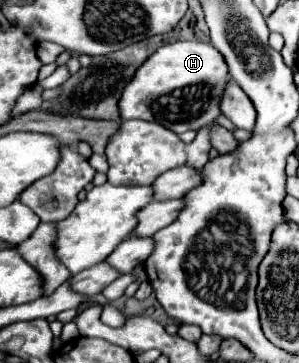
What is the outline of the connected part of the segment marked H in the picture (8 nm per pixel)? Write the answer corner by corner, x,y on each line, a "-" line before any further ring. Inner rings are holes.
171,42
163,44
147,62
137,70
135,78
123,90
119,100
121,118
157,122
175,134
199,130
221,114
219,98
227,88
229,72
219,50
207,42

